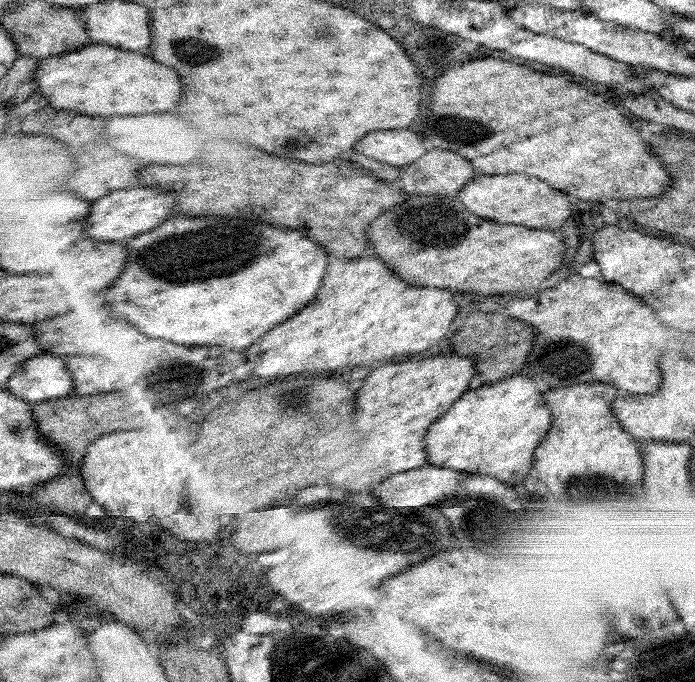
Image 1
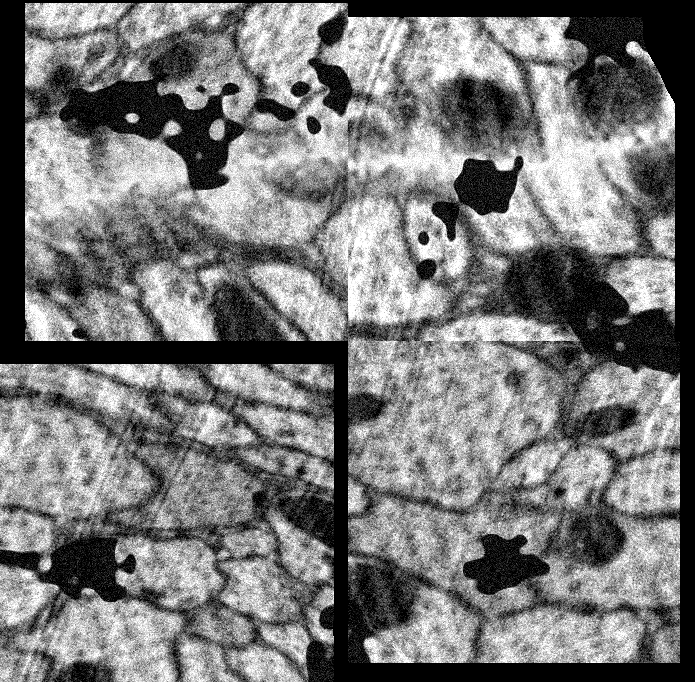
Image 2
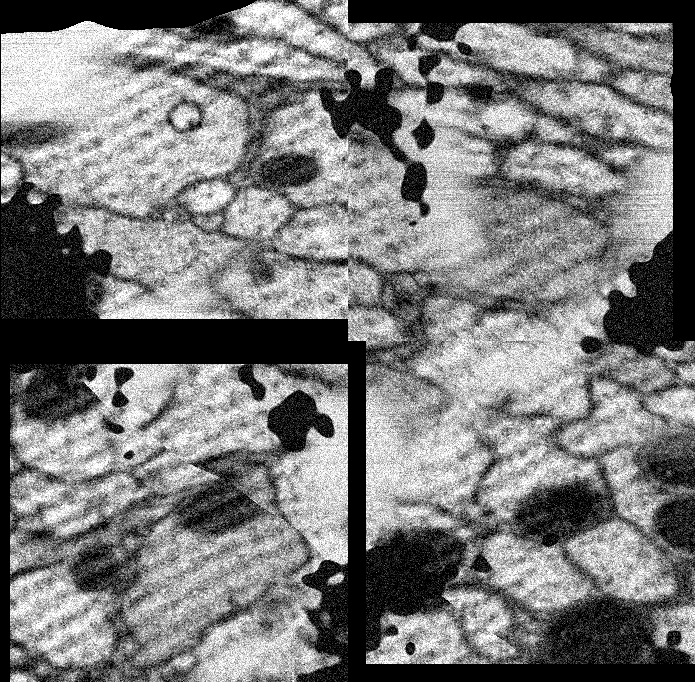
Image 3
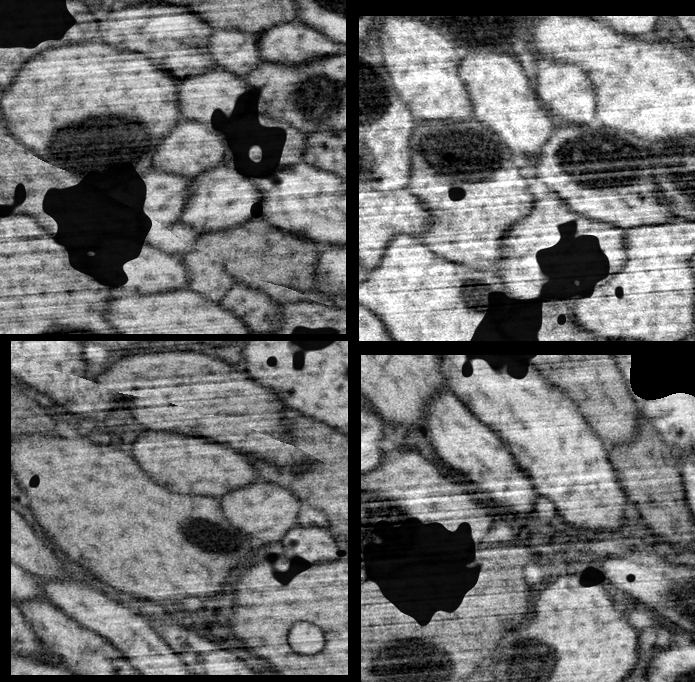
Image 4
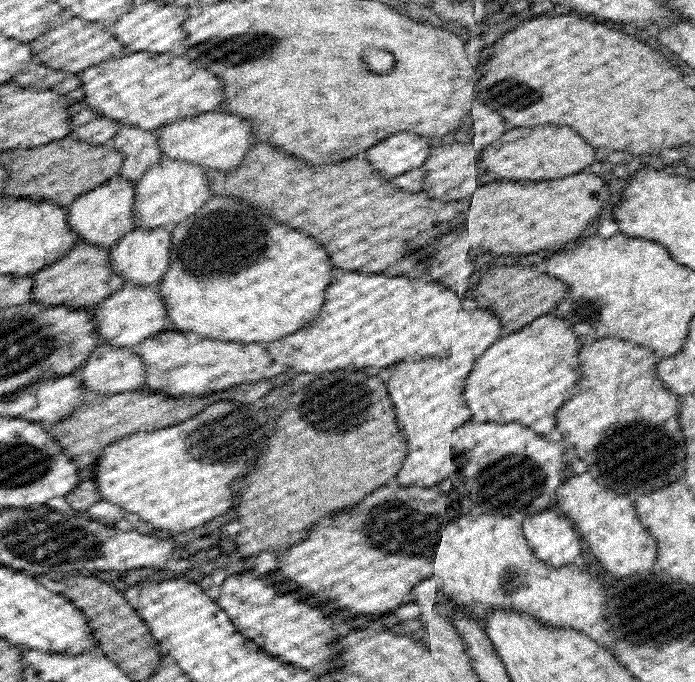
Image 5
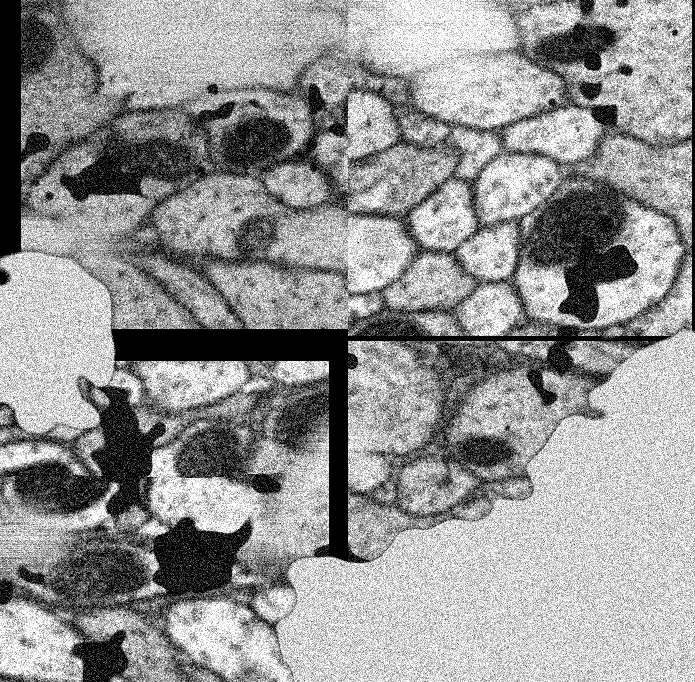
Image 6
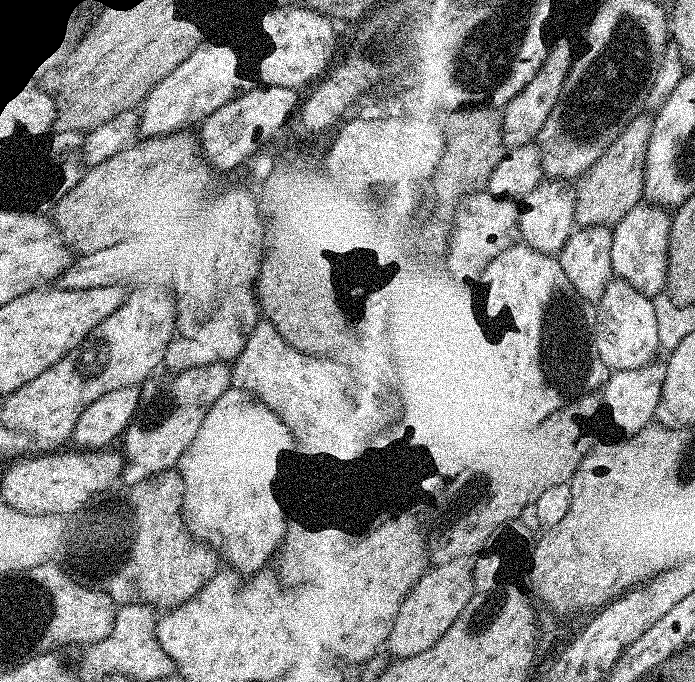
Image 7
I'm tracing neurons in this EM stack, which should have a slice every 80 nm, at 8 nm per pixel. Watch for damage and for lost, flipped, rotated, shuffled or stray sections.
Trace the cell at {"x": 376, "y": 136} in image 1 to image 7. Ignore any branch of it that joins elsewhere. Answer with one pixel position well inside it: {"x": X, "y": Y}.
{"x": 553, "y": 504}

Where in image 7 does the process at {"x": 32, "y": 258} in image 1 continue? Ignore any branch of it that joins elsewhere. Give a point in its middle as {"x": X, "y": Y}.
{"x": 637, "y": 250}

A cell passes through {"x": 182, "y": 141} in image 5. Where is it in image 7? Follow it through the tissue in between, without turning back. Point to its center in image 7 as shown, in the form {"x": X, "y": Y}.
{"x": 628, "y": 399}

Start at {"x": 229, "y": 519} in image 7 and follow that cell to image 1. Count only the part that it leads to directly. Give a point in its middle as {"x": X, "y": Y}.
{"x": 496, "y": 431}

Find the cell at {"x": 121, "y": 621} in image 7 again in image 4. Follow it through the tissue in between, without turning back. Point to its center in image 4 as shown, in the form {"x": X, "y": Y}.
{"x": 368, "y": 217}

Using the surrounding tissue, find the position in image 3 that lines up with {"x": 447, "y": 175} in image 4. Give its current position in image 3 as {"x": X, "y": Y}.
{"x": 573, "y": 487}

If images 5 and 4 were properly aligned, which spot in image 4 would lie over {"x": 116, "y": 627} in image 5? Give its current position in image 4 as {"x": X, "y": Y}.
{"x": 671, "y": 498}

